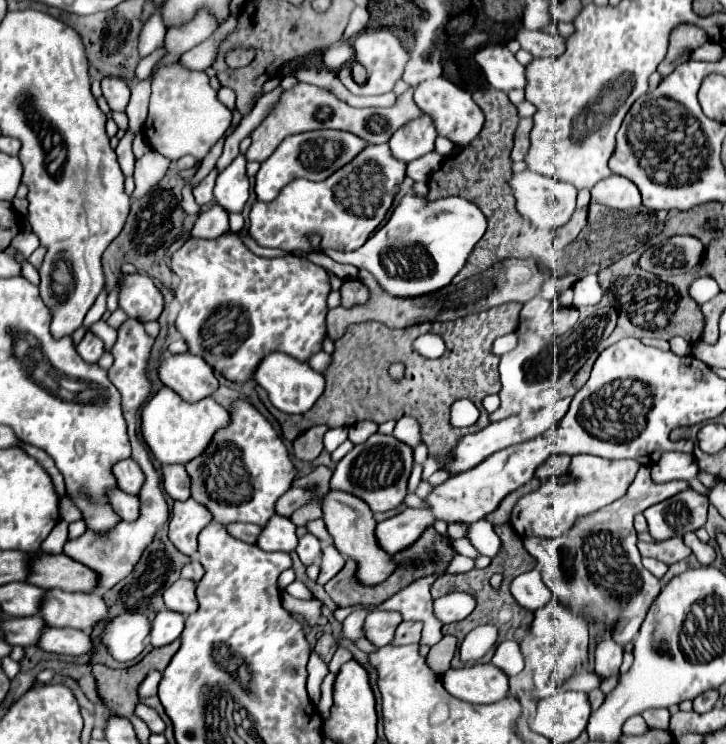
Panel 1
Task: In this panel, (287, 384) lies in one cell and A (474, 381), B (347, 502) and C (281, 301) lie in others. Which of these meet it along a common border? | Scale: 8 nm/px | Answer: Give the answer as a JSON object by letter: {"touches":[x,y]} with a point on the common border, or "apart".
{"A":{"touches":[313,403]},"B":"apart","C":{"touches":[281,352]}}

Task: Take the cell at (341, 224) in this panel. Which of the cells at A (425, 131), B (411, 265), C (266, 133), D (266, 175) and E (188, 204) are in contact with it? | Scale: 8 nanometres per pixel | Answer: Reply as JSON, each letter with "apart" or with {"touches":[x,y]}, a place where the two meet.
{"A":{"touches":[394,156]},"B":{"touches":[350,250]},"C":{"touches":[378,143]},"D":{"touches":[313,180]},"E":"apart"}

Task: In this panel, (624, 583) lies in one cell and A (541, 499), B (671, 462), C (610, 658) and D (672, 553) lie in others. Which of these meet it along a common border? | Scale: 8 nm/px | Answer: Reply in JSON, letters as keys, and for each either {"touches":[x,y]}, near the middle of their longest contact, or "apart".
{"A":{"touches":[586,514]},"B":{"touches":[669,481]},"C":{"touches":[616,642]},"D":{"touches":[638,550]}}

